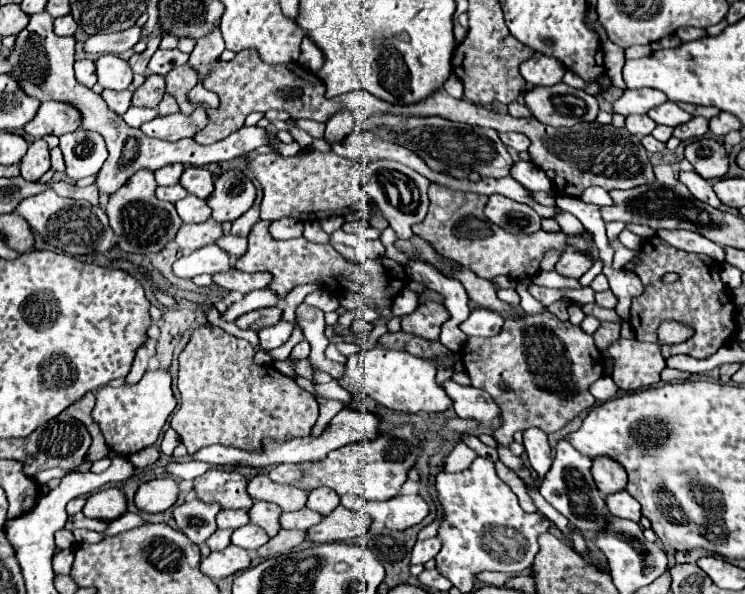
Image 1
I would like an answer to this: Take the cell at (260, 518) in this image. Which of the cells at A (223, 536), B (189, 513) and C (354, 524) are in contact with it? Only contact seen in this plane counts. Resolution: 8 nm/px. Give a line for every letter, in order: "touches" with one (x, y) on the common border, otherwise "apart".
A: apart
B: apart
C: apart

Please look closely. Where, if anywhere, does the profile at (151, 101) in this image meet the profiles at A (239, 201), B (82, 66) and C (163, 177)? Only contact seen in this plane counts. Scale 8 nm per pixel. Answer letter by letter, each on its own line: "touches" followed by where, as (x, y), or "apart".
A: apart
B: apart
C: apart

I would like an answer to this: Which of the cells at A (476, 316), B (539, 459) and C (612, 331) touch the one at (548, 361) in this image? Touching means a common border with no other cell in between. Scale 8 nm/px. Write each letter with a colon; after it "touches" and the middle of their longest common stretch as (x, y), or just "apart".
A: touches (489, 336)
B: touches (537, 427)
C: touches (595, 344)

